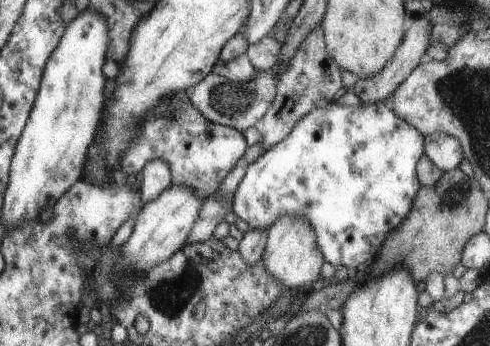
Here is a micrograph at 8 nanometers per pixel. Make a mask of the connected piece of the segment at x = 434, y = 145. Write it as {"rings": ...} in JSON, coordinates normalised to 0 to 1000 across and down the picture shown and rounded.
{"rings":[[[882,382],[863,390],[863,451],[869,451],[902,500],[935,486],[945,460],[939,410],[922,390]]]}

